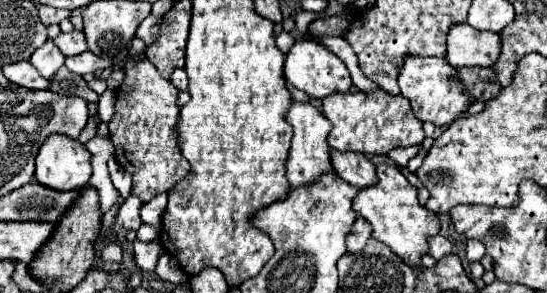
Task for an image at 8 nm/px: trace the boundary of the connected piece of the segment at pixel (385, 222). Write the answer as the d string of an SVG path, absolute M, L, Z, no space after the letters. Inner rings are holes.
M378 163L376 165L378 183L364 187L354 197L356 215L364 217L372 225L372 237L386 243L398 257L408 261L408 265L420 267L420 257L428 251L426 239L440 231L436 213L418 203L418 189L408 183L396 165Z

